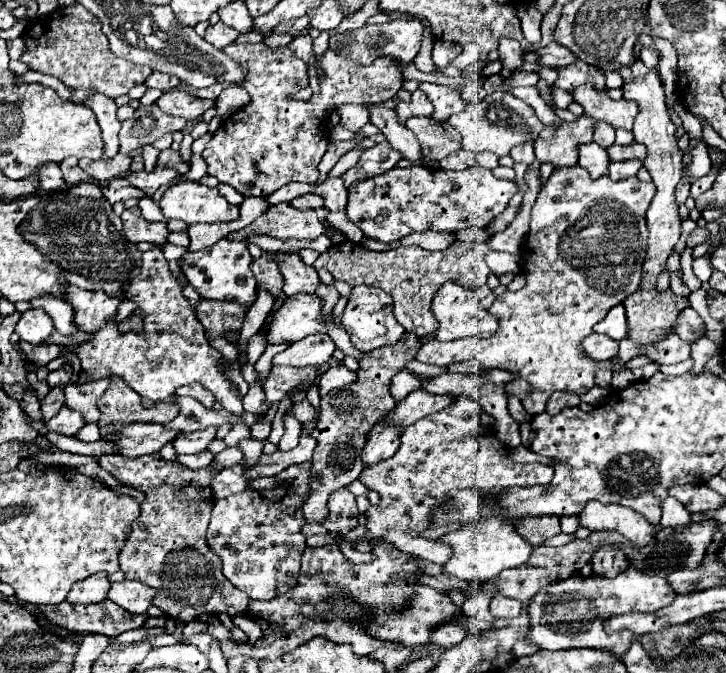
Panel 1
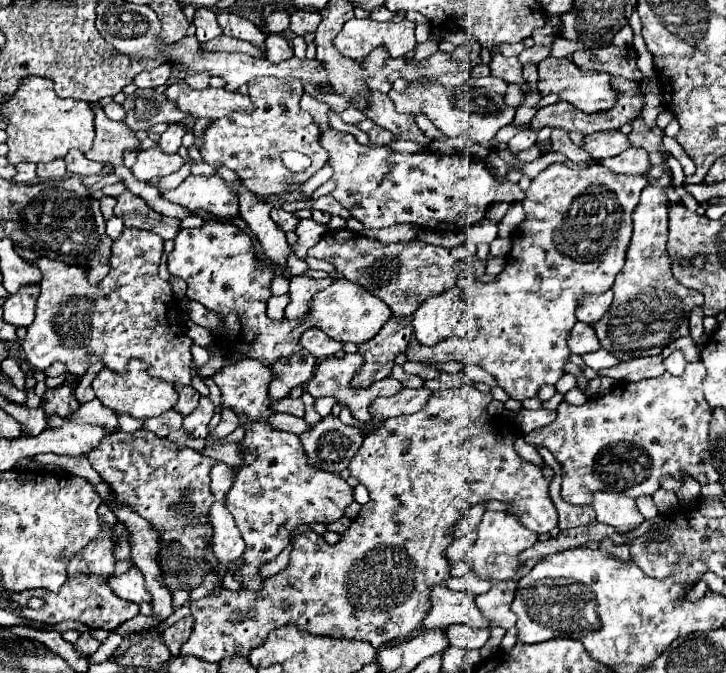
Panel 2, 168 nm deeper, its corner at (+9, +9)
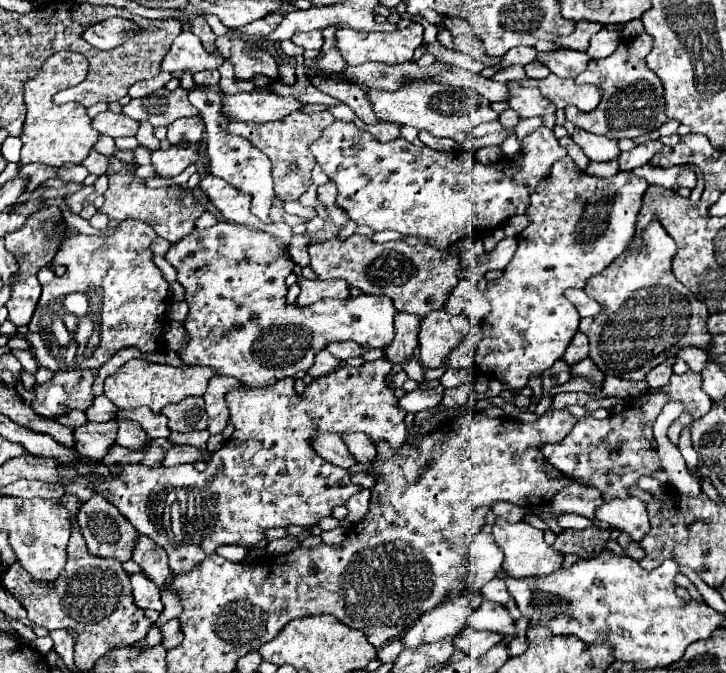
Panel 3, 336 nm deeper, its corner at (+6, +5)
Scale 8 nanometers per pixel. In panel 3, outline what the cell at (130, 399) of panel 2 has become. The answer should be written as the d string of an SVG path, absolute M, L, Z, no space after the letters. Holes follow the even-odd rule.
M131 359L115 375L105 381L105 397L111 399L119 409L149 407L153 413L159 413L167 403L179 403L185 397L203 397L207 381L217 375L211 367L171 367L161 363L149 363L143 359Z

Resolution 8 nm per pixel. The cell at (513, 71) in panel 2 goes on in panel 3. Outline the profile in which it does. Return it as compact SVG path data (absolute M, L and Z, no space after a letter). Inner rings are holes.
M517 81L507 83L513 97L509 99L509 107L519 113L519 117L541 117L543 125L553 129L555 127L555 107L541 97L537 89L525 89Z

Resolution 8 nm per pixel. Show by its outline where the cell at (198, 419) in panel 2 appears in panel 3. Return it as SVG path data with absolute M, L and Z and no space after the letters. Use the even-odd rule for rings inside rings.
M217 375L209 381L207 393L203 399L205 399L205 411L209 415L209 433L211 435L217 435L225 429L225 425L229 421L229 407L225 403L225 395L237 387L241 387L241 383L233 377Z

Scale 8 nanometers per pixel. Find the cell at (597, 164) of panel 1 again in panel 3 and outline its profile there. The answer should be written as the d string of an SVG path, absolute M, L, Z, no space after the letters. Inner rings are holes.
M563 137L563 139L559 139L559 143L561 143L561 147L565 147L567 149L567 153L569 153L569 157L581 167L581 169L585 169L587 165L589 165L589 159L587 159L587 155L571 141L571 137Z

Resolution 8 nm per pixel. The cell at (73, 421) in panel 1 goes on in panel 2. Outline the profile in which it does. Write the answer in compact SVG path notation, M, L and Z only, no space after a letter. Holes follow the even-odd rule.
M94 399L90 403L82 403L78 407L78 411L74 411L74 415L70 415L68 421L102 425L102 427L106 427L106 431L116 431L118 429L118 417L114 415L114 411L110 411L108 407L98 403L98 399Z

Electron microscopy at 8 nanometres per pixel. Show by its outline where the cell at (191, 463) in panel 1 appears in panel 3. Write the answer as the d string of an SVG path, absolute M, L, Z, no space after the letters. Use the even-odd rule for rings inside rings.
M191 431L191 433L171 433L169 441L171 443L179 443L179 445L193 445L201 451L207 449L207 439L209 439L209 431Z

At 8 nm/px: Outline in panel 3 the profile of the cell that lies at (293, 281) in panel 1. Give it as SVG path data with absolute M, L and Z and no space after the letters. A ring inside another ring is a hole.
M195 85L195 89L189 91L189 101L199 111L201 119L207 127L205 133L207 133L207 153L211 159L211 173L229 181L233 187L249 193L253 197L251 199L251 213L257 215L263 223L271 223L269 209L271 209L273 199L275 199L273 179L271 179L271 163L247 139L243 139L239 135L225 133L225 127L231 121L227 121L225 115L221 115L221 95L223 95L223 91L219 89L219 85L209 85L209 87Z

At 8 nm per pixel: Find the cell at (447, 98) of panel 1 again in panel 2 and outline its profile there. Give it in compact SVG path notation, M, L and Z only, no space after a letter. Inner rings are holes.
M418 113L418 115L416 115L416 123L418 123L418 127L420 127L422 131L426 131L426 135L428 135L428 137L432 135L434 139L444 139L444 135L442 135L442 133L440 133L440 131L434 127L434 123L432 123L432 121L430 121L426 115Z

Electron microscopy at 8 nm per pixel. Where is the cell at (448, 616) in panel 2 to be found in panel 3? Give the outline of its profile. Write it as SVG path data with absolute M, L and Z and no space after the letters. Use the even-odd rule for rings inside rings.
M483 601L481 607L473 611L471 623L475 625L475 629L495 631L495 633L509 635L509 637L515 637L515 635L517 635L515 621L513 621L511 615L505 611L505 607L501 607L499 603Z

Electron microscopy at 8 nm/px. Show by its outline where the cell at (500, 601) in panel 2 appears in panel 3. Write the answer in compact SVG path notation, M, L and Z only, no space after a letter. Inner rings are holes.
M493 579L493 581L489 581L483 589L483 597L485 599L489 599L489 601L495 601L495 603L501 603L501 605L505 605L507 609L509 609L509 613L511 613L511 617L513 619L517 619L521 613L519 613L519 609L517 609L517 605L515 605L515 601L513 601L513 597L509 595L509 591L507 591L507 585L505 585L505 581L503 579Z

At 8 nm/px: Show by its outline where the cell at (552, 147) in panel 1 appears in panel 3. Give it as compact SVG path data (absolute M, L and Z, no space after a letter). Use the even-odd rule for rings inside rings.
M641 31L633 39L622 40L607 59L591 59L585 71L595 71L595 83L601 83L603 91L601 103L591 113L585 113L577 107L565 107L567 119L589 133L605 135L615 141L623 137L633 139L637 135L659 129L663 123L667 123L661 79L657 79L657 75L646 64L646 56L651 51L651 45L653 37Z

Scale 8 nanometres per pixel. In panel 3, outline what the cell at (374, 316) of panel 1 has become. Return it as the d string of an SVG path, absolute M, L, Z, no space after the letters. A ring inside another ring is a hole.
M219 221L209 229L195 229L193 235L173 243L165 259L177 269L179 283L185 289L185 303L189 305L187 319L183 323L187 331L185 347L179 349L179 357L185 365L213 367L219 375L231 375L249 387L271 387L273 383L295 377L299 371L307 373L319 351L331 341L355 341L365 347L385 349L395 335L393 317L395 307L389 297L347 297L347 299L323 299L309 307L287 305L285 295L287 276L293 271L293 259L287 245L271 233Z

